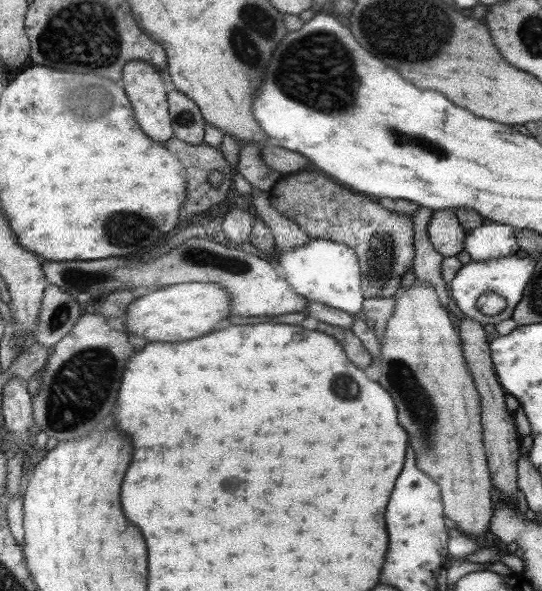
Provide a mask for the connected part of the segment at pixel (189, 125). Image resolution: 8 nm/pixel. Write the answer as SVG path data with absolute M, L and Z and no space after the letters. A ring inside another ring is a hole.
M181 90L170 91L170 113L174 135L189 145L204 145L205 119L197 102Z

